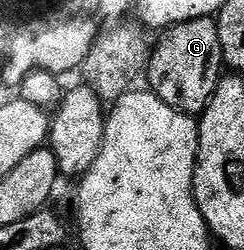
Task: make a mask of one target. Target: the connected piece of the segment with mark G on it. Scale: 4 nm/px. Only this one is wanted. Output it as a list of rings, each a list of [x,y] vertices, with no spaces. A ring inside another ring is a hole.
[[[213,18],[193,19],[161,32],[158,44],[153,44],[144,72],[150,78],[149,90],[158,96],[164,105],[183,111],[186,115],[201,116],[216,93],[218,80],[224,74],[220,53],[220,33]]]

